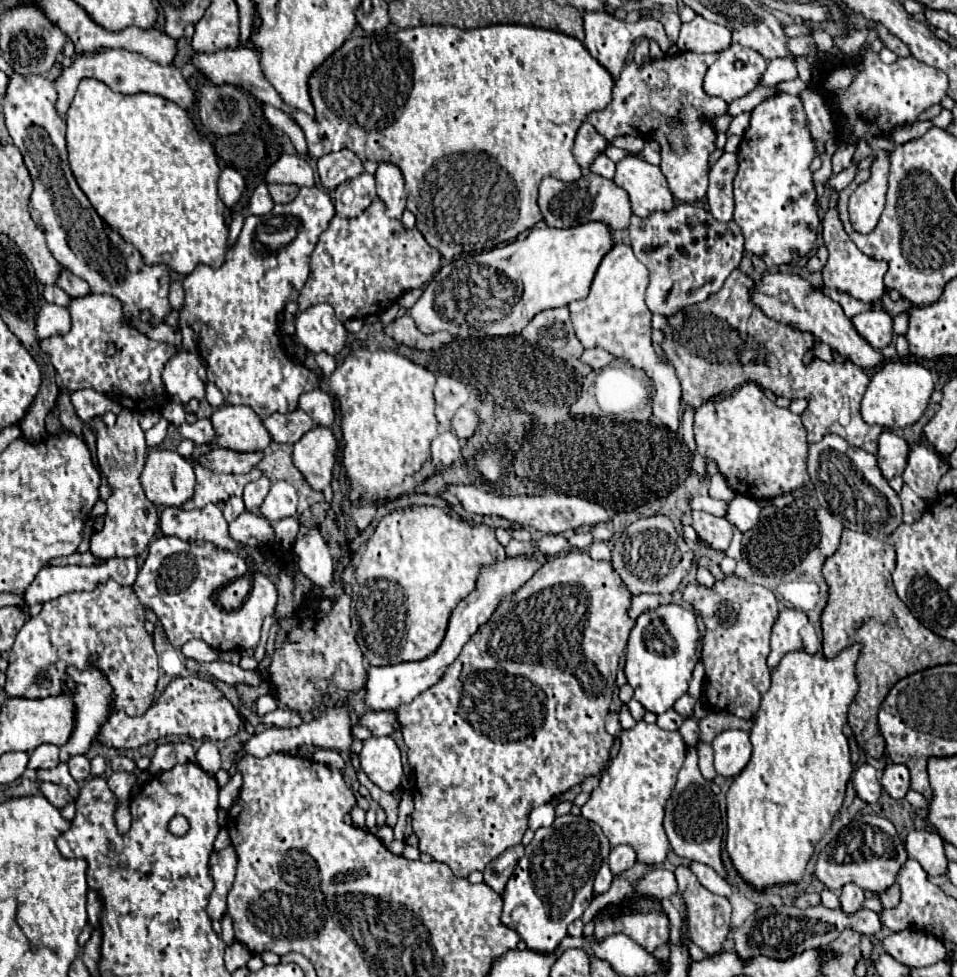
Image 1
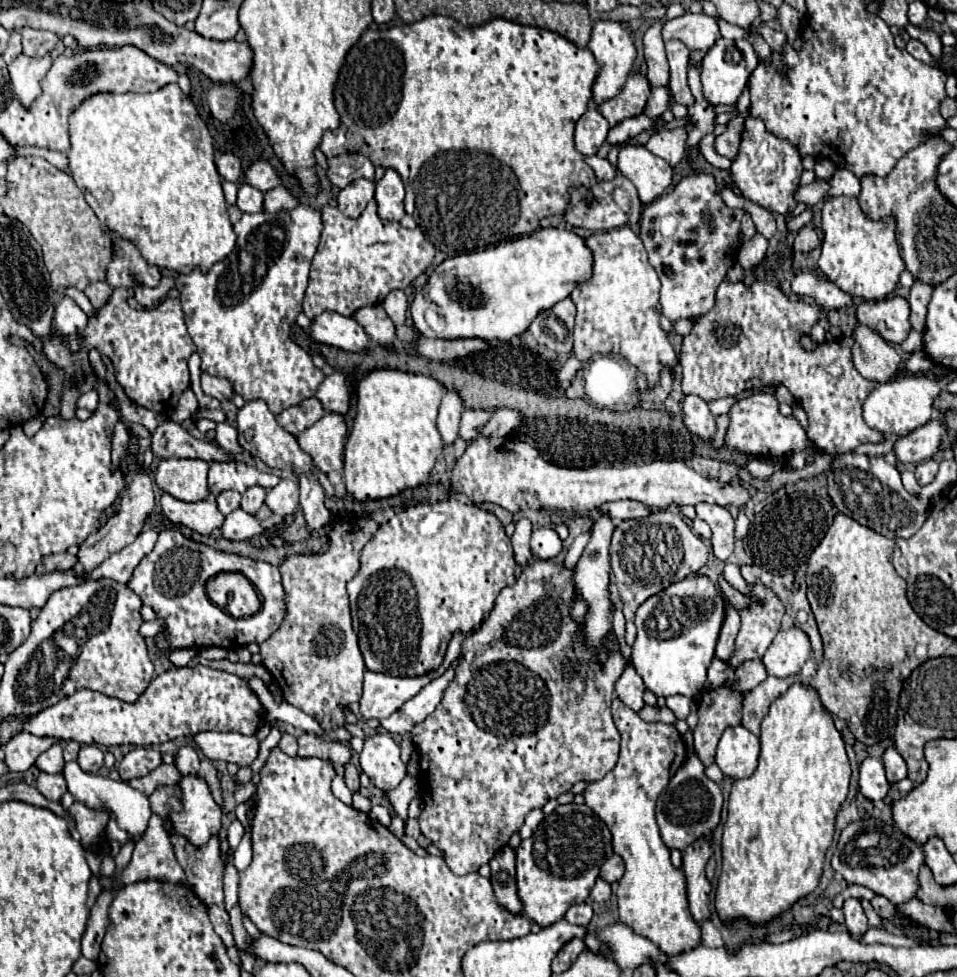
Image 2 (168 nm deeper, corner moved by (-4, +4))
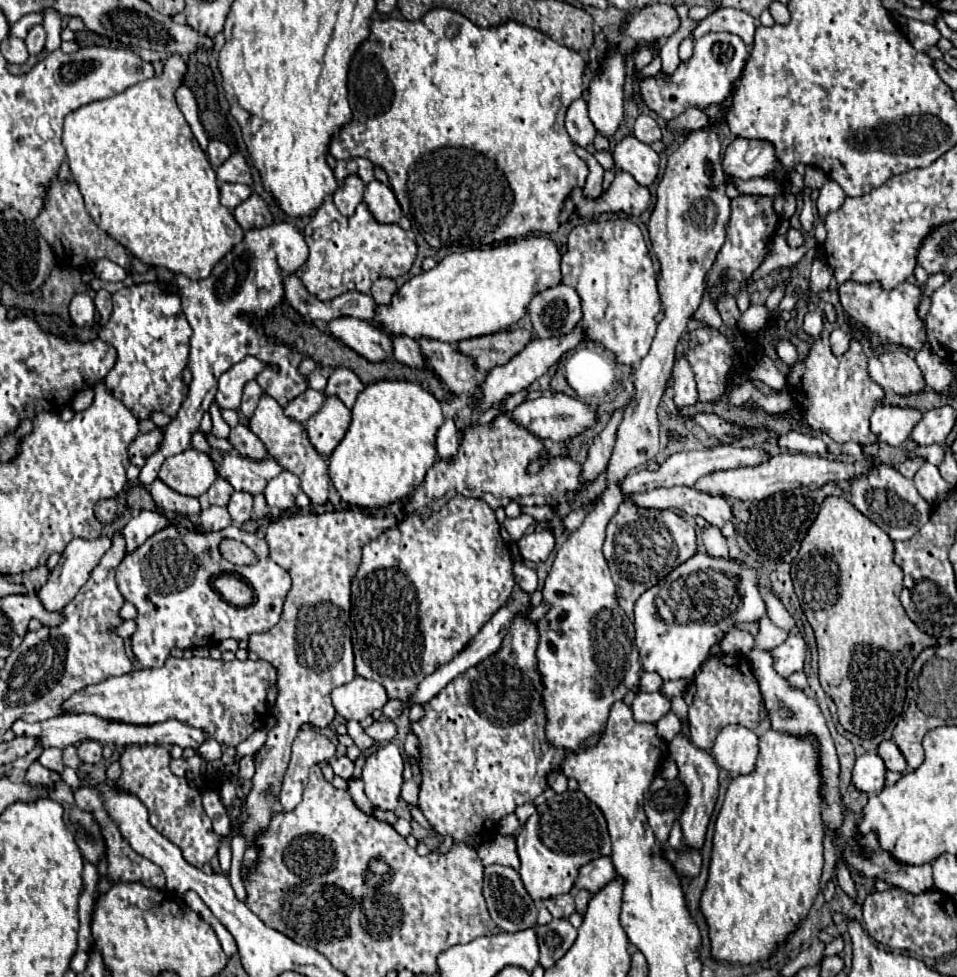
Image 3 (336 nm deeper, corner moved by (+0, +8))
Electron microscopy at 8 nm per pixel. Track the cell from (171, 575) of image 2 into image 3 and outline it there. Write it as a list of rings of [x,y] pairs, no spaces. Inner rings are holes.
[[[169,525],[149,537],[133,553],[125,555],[117,567],[117,585],[125,601],[131,601],[137,607],[137,631],[131,637],[133,653],[145,667],[161,667],[173,647],[217,647],[225,639],[243,641],[253,633],[265,633],[275,627],[291,589],[291,577],[273,559],[269,559],[269,545],[265,539],[245,533],[235,525],[217,533],[197,533]],[[223,539],[245,543],[257,555],[257,563],[229,563],[219,551]],[[219,573],[235,573],[243,577],[255,591],[253,605],[229,605],[211,585],[213,577]]]

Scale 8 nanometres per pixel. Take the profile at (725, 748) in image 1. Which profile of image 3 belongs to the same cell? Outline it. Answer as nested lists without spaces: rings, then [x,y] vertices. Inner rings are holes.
[[[727,725],[715,739],[711,755],[719,767],[731,775],[747,775],[755,769],[757,735],[743,725]]]

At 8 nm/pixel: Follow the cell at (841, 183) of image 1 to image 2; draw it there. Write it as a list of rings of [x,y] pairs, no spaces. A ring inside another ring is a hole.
[[[813,181],[811,185],[801,185],[801,189],[797,189],[797,201],[805,203],[807,207],[813,207],[817,201],[825,197],[827,189],[829,189],[829,183],[825,181]]]

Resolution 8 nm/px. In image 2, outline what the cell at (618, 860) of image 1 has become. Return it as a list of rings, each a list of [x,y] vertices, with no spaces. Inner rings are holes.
[[[613,855],[613,857],[609,857],[609,859],[601,865],[599,877],[601,877],[603,881],[615,883],[615,881],[619,881],[619,879],[623,877],[623,873],[625,873],[625,863],[623,863],[623,859],[621,859],[619,855]]]

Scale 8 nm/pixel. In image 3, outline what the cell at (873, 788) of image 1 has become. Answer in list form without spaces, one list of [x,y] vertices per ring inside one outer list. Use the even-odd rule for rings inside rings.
[[[863,753],[855,761],[853,785],[863,793],[879,793],[885,787],[885,765],[877,753]]]

